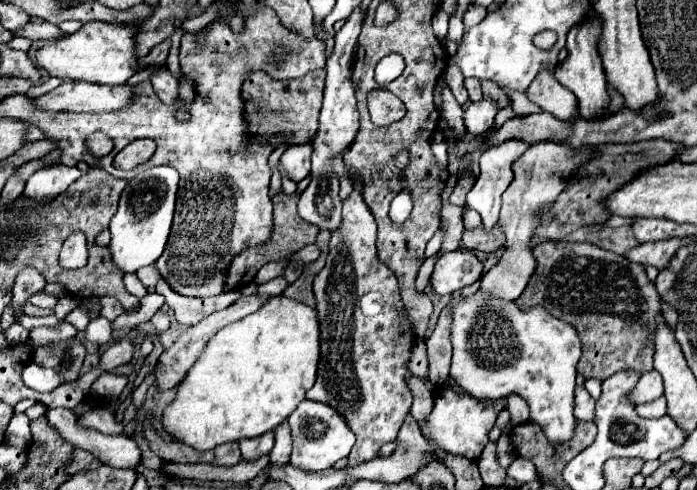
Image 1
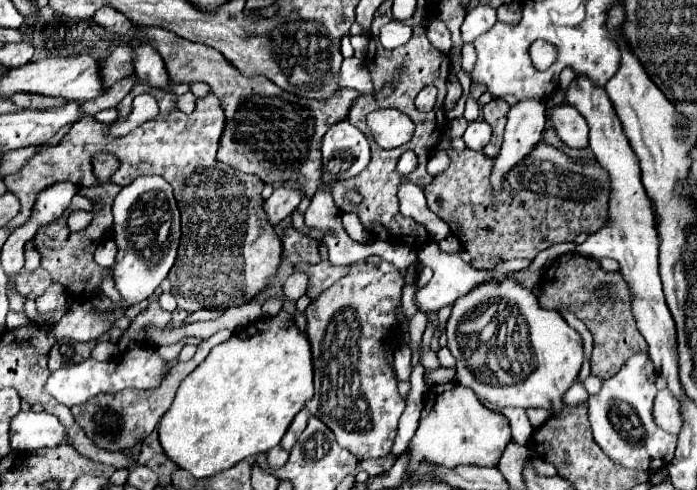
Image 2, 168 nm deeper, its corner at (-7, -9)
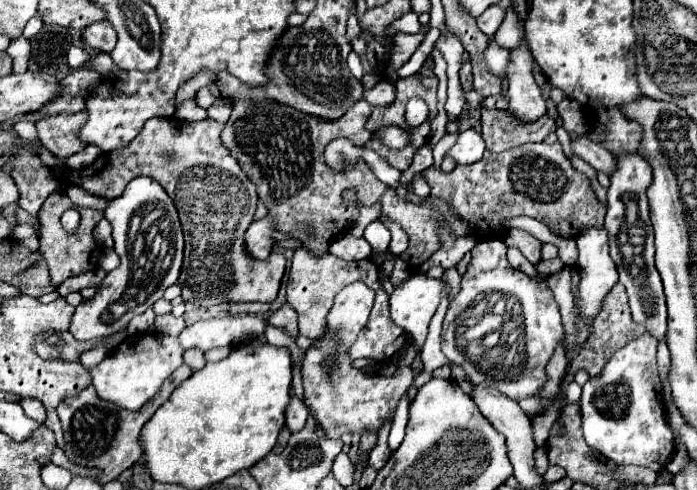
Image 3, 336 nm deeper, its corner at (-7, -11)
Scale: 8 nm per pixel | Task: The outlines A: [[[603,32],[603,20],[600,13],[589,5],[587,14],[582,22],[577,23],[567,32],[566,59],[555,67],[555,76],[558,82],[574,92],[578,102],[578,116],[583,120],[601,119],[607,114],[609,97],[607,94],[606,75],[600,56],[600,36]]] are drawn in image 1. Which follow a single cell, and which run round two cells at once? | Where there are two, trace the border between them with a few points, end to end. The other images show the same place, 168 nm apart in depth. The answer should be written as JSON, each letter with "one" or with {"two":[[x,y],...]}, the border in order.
{"A":"one"}

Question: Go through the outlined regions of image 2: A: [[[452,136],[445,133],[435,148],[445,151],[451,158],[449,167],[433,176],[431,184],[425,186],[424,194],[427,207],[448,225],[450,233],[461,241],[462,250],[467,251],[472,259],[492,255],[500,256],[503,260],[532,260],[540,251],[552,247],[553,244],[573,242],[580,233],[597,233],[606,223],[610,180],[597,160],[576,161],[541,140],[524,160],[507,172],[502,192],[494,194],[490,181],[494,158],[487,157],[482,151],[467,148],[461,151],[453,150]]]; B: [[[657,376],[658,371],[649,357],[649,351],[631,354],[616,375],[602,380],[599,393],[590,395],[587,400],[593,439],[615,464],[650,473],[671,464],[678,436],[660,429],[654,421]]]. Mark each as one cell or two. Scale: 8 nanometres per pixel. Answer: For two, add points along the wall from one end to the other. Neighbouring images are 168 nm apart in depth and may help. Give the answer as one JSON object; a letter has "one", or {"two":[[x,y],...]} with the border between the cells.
{"A":"one","B":"one"}

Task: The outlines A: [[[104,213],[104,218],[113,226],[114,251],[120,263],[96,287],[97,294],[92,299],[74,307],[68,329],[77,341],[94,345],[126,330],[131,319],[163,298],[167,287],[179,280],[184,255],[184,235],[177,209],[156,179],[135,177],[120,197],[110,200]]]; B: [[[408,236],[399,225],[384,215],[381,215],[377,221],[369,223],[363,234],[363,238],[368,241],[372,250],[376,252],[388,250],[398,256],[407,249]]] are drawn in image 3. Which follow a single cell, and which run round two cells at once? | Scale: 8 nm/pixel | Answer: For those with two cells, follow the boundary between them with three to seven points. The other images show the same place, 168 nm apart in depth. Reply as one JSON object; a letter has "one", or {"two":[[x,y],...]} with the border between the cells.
{"A":"one","B":{"two":[[378,219],[390,232],[388,249]]}}

